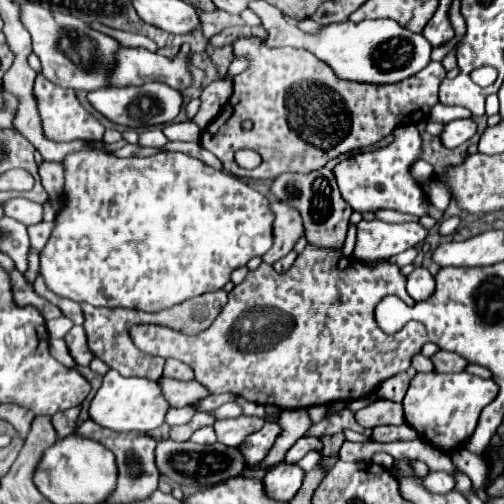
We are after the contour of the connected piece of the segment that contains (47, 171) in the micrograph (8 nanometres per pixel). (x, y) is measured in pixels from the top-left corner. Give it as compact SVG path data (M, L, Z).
M42 161L38 165L38 175L42 179L42 187L50 195L50 199L60 197L60 183L62 183L62 165L58 161Z

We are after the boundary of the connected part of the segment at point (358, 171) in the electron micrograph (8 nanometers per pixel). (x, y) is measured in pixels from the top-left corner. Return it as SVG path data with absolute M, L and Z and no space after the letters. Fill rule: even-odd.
M414 125L396 127L396 139L388 147L376 151L356 153L334 167L334 175L338 179L342 197L354 211L376 211L380 207L398 209L402 213L412 213L416 217L426 215L426 205L422 199L422 191L416 181L410 177L410 165L420 155L420 137Z

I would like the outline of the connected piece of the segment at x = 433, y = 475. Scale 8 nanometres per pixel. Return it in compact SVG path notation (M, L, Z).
M430 471L430 475L424 479L424 487L428 491L434 491L434 493L448 493L452 491L456 485L454 477L448 475L448 473L436 473L436 471Z

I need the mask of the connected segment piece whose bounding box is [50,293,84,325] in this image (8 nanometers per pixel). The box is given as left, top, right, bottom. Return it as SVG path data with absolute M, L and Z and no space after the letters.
M50 293L50 303L58 305L62 309L62 313L66 317L70 317L76 325L82 325L84 323L84 315L80 317L80 303L74 303L70 299L58 299L58 295L54 295L54 293Z

